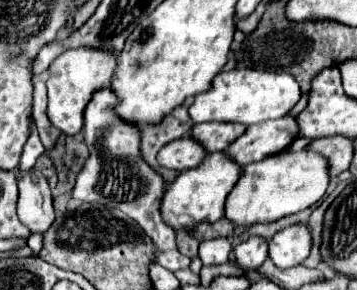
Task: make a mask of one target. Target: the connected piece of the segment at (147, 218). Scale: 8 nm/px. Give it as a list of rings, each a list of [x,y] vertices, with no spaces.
[[[103,88],[95,92],[93,100],[85,108],[83,132],[85,144],[89,148],[89,158],[77,174],[73,198],[119,208],[151,238],[155,246],[155,262],[171,272],[189,268],[189,258],[179,254],[175,230],[159,216],[159,200],[163,198],[165,180],[141,156],[141,128],[123,124],[123,120],[115,116],[115,104],[119,104],[119,98],[109,88]]]

